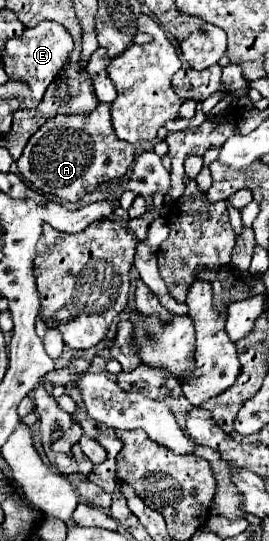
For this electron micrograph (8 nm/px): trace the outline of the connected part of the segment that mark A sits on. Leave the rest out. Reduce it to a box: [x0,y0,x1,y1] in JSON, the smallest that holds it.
[16,103,134,201]

